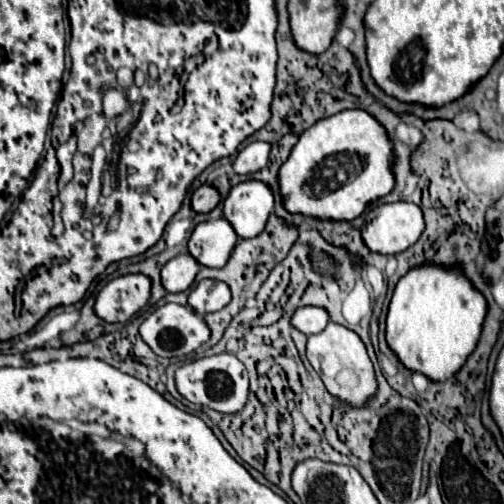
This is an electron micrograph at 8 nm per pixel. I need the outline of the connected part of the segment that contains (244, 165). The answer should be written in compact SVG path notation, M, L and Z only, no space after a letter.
M263 140L251 142L251 144L247 144L247 146L239 152L237 160L233 162L233 170L235 170L237 174L257 172L257 170L261 170L261 168L267 164L269 154L271 154L271 144L267 144L267 142L263 142Z

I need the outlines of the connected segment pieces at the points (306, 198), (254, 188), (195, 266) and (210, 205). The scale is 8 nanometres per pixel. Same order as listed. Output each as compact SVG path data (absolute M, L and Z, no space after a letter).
M341 110L329 118L315 122L307 128L295 148L291 150L287 162L279 170L279 186L283 204L289 212L301 212L313 218L327 218L327 220L355 220L363 214L375 200L387 196L395 188L395 174L393 174L395 150L393 142L385 130L385 126L371 116L367 110Z
M247 180L231 188L225 198L223 218L233 224L241 238L253 238L263 232L273 206L273 190L261 180Z
M189 252L175 256L163 266L161 282L167 292L183 292L195 282L199 268L199 262Z
M203 184L193 192L191 208L193 212L211 212L221 202L221 192L213 184Z

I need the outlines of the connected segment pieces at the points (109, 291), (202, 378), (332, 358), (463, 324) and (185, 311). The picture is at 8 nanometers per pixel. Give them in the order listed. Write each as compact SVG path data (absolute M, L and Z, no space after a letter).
M125 274L111 280L97 296L95 312L105 322L127 322L151 298L151 278Z
M217 354L217 356L189 362L175 372L175 382L183 398L187 398L193 404L201 404L223 414L239 412L245 406L247 394L249 394L247 370L233 354Z
M329 322L323 332L313 334L307 340L307 358L309 358L311 366L315 368L315 372L321 376L329 394L335 396L337 400L341 400L353 408L361 408L363 404L367 404L367 400L371 400L371 396L375 396L375 392L377 392L375 368L367 354L365 344L353 330L349 330L337 322Z
M423 264L411 268L397 282L389 304L387 342L407 368L431 380L447 380L475 350L487 308L485 296L465 276L463 264Z
M163 304L159 306L139 328L145 344L161 358L181 358L211 338L211 328L205 318L199 316L193 308L181 304Z

